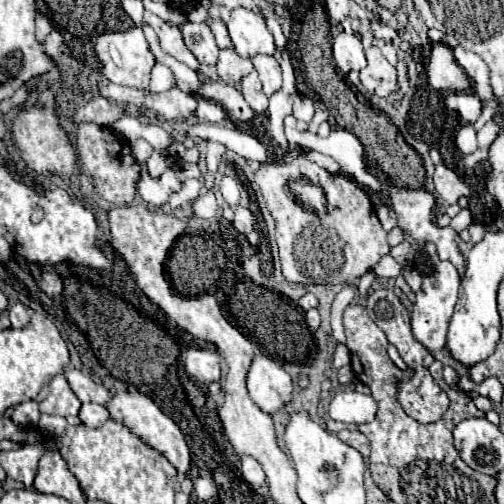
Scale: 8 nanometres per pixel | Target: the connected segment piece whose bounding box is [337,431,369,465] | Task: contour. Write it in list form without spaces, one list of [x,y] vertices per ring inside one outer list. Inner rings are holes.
[[[339,431],[337,433],[339,439],[343,439],[347,445],[355,447],[363,456],[364,462],[368,465],[369,462],[369,439],[361,433],[361,431]]]

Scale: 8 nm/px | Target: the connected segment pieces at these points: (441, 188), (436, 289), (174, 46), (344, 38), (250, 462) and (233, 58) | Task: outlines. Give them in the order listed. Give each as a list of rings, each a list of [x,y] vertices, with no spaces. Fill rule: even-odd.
[[[437,165],[433,181],[435,181],[435,191],[441,195],[445,205],[453,205],[461,197],[469,197],[469,187],[465,185],[465,181],[445,165]]]
[[[441,261],[437,269],[433,271],[433,275],[423,279],[423,285],[417,291],[411,327],[413,327],[415,339],[423,343],[429,351],[443,349],[447,343],[447,329],[449,329],[449,321],[457,303],[457,293],[459,293],[459,275],[457,275],[457,269],[449,261]]]
[[[145,11],[143,21],[149,23],[149,25],[155,29],[155,33],[157,33],[157,37],[159,37],[159,41],[161,41],[161,49],[163,49],[165,53],[173,55],[177,61],[185,63],[187,67],[191,67],[193,71],[199,73],[199,67],[201,67],[201,65],[199,65],[197,57],[195,57],[195,55],[187,49],[187,45],[183,43],[183,35],[181,35],[181,31],[179,31],[177,25],[171,25],[171,23],[163,21],[161,17],[149,13],[149,11]]]
[[[341,31],[333,39],[333,57],[341,73],[349,73],[351,69],[363,69],[367,65],[361,41],[347,31]]]
[[[241,455],[239,471],[242,479],[252,487],[262,486],[265,483],[261,465],[249,455]]]
[[[221,49],[219,51],[219,61],[217,61],[217,73],[219,77],[229,83],[237,85],[247,73],[253,71],[253,65],[249,59],[243,59],[235,53],[235,49]]]

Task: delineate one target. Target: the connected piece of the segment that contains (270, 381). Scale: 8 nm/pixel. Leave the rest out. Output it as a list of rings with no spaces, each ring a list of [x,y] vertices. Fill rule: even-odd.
[[[257,353],[247,371],[247,391],[265,413],[273,415],[285,401],[291,399],[293,381],[283,371],[281,363],[265,353]]]

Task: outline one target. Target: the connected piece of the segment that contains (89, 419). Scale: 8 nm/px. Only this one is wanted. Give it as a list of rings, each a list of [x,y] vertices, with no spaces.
[[[85,403],[79,411],[79,419],[87,427],[101,427],[109,419],[109,411],[103,405],[97,405],[97,403]]]

